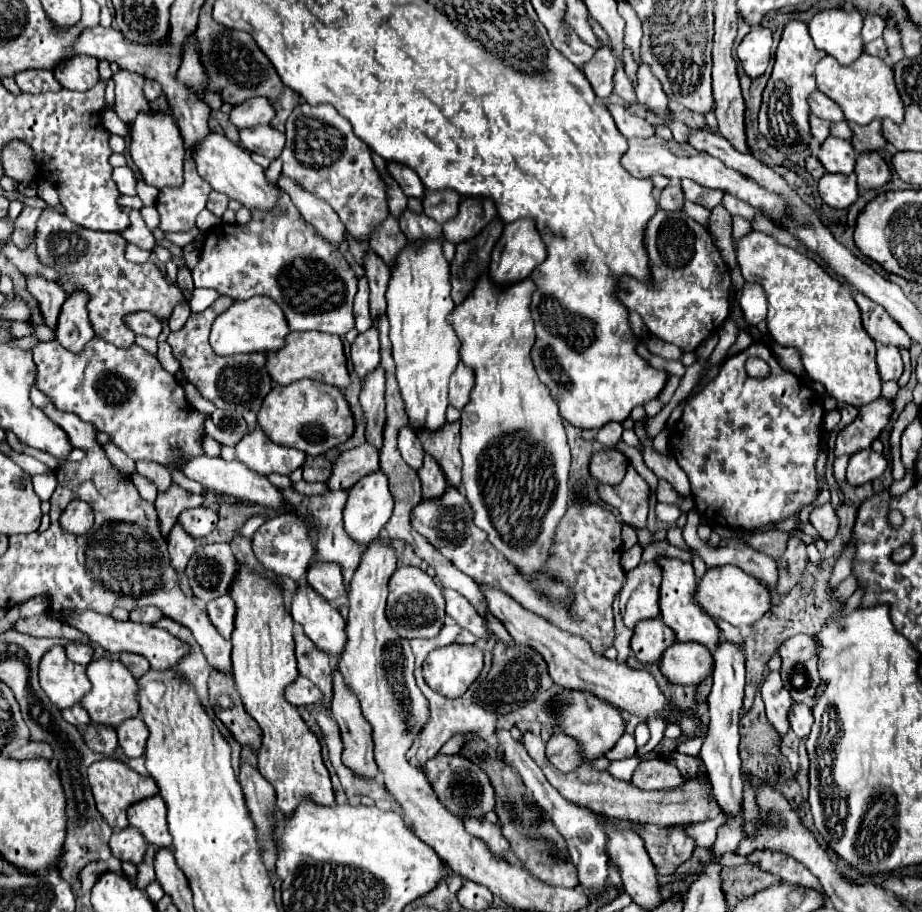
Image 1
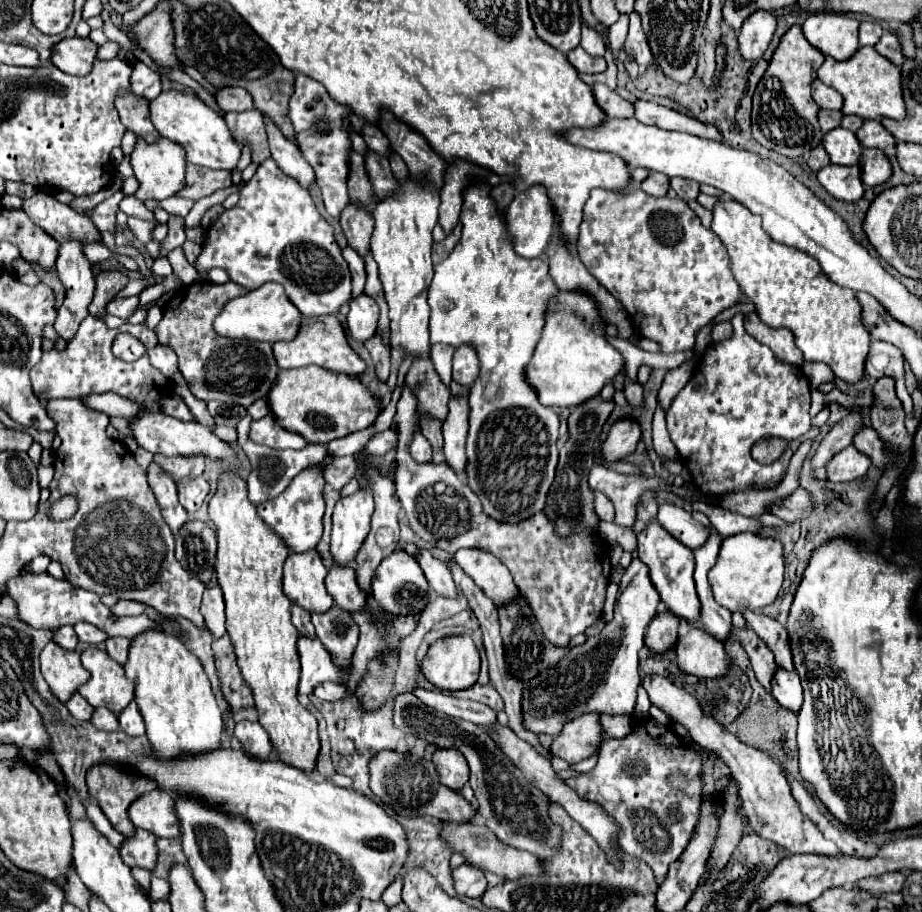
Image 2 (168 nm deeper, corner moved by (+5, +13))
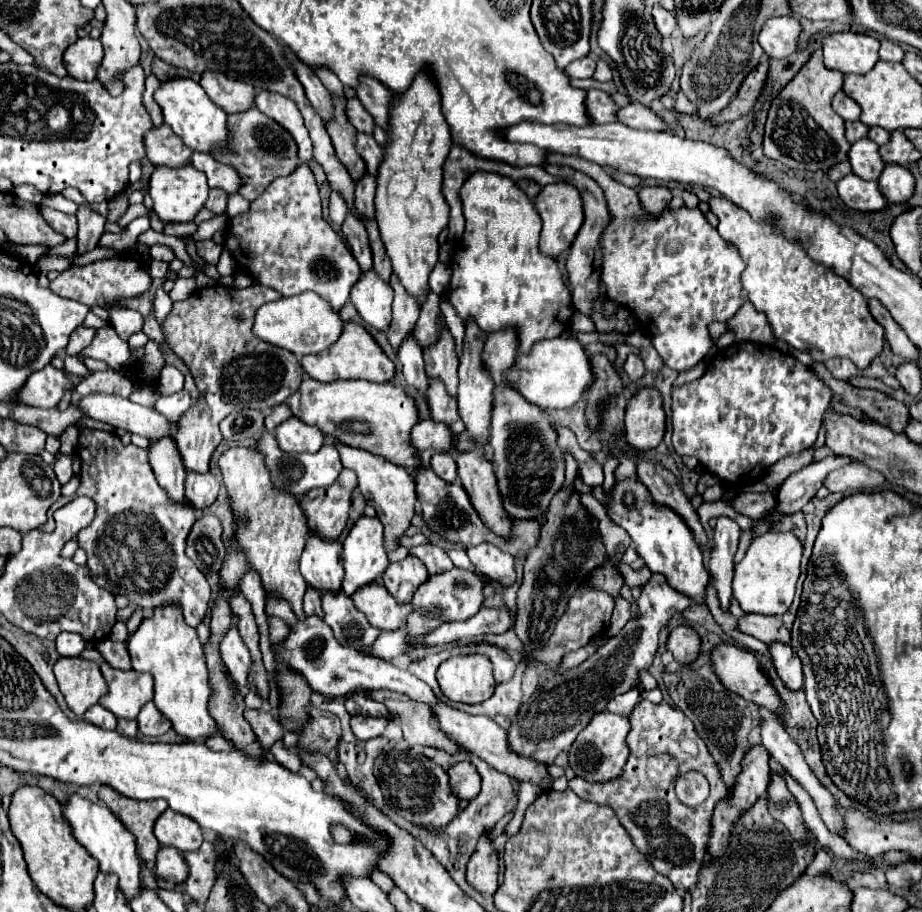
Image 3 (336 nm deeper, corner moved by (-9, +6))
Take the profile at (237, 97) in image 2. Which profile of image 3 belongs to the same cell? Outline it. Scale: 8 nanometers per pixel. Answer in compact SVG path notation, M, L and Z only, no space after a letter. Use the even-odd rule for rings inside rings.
M205 70L201 74L201 78L199 78L199 84L207 92L207 96L217 106L221 106L227 114L243 112L243 110L247 110L247 108L253 106L255 90L247 82L229 78L225 74L221 74L221 72Z

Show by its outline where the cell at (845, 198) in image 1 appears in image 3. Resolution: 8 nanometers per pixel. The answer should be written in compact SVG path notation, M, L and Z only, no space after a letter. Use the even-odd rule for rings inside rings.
M849 174L843 180L839 180L837 182L837 190L839 190L839 196L845 202L845 206L851 208L851 210L879 212L887 204L887 200L881 194L877 182L861 180L855 174Z

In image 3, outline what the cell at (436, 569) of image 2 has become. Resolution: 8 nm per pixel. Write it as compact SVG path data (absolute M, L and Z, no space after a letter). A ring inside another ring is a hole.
M433 544L411 546L409 554L415 556L415 558L419 558L427 566L429 574L431 572L445 572L447 568L453 568L453 562L449 560L449 556L439 546L433 546Z

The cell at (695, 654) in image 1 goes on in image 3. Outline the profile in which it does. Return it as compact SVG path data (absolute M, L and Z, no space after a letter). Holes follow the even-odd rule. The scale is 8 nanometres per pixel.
M719 644L713 648L711 652L711 658L713 658L713 668L715 668L715 674L719 676L719 680L725 684L727 690L731 692L737 692L739 696L755 702L757 706L763 706L767 710L771 710L775 716L779 716L779 712L783 712L783 700L779 698L777 690L771 686L771 682L767 680L757 656L745 648L739 648L739 646L731 646L731 644Z

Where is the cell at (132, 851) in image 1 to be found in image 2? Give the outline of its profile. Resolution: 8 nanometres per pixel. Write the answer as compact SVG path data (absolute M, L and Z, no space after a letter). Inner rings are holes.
M135 829L135 835L121 843L119 853L121 853L121 859L131 867L137 865L137 867L153 869L157 861L157 847L155 847L153 833L145 829Z

